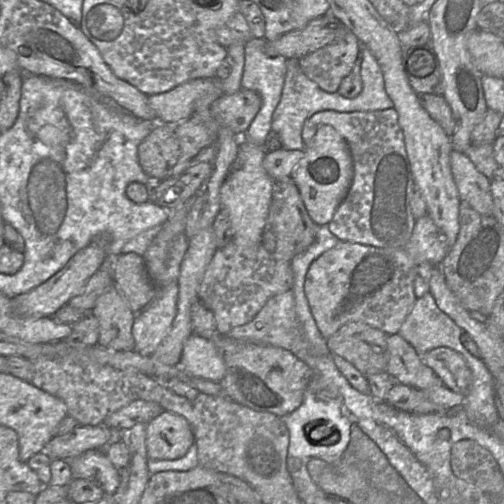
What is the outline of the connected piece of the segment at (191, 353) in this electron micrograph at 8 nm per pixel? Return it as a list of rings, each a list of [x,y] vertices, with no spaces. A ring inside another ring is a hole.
[[[196,334],[185,340],[179,365],[194,376],[216,383],[226,374],[225,361],[215,344]]]

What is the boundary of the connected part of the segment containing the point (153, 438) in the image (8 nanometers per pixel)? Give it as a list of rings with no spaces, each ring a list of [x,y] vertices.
[[[163,410],[147,423],[145,445],[151,460],[173,460],[184,456],[195,445],[189,422],[181,415]]]

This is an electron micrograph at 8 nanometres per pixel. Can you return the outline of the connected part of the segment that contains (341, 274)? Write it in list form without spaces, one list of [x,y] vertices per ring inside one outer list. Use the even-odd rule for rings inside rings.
[[[426,214],[415,220],[414,229],[412,235],[407,242],[407,244],[400,248],[379,248],[375,246],[369,246],[359,243],[352,243],[348,241],[340,241],[334,247],[325,251],[320,255],[310,266],[310,269],[306,276],[305,281],[305,294],[312,312],[312,315],[315,319],[317,327],[322,335],[322,337],[327,340],[330,336],[335,334],[343,325],[350,322],[362,322],[368,324],[372,327],[378,328],[385,332],[387,335],[398,334],[402,325],[404,324],[406,318],[410,314],[417,296],[414,289],[414,280],[416,273],[421,265],[429,265],[431,267],[440,266],[441,262],[446,256],[449,250],[449,245],[446,240],[446,235],[436,226],[432,218]]]

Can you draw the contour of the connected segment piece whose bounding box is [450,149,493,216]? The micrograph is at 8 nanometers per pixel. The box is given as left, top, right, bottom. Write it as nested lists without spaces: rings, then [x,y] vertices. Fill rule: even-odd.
[[[453,149],[450,152],[450,167],[459,192],[460,200],[467,202],[475,211],[483,216],[493,215],[493,199],[490,192],[490,179],[477,170],[466,154]]]

